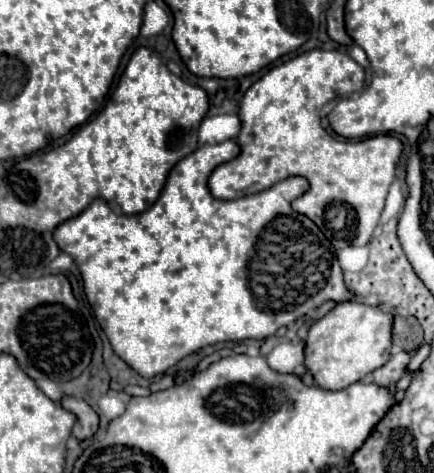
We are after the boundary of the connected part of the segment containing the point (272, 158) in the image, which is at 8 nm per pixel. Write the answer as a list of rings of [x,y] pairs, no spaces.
[[[309,50],[271,68],[243,94],[239,106],[241,132],[237,136],[241,152],[237,158],[219,164],[211,172],[209,192],[219,200],[233,200],[261,192],[289,176],[305,176],[309,180],[309,190],[293,202],[295,210],[311,218],[335,248],[367,244],[379,224],[385,196],[395,176],[395,164],[403,148],[401,140],[395,136],[371,136],[359,142],[341,142],[321,126],[319,118],[319,106],[325,106],[335,96],[349,96],[355,90],[361,92],[363,84],[365,70],[348,53],[337,50]]]

